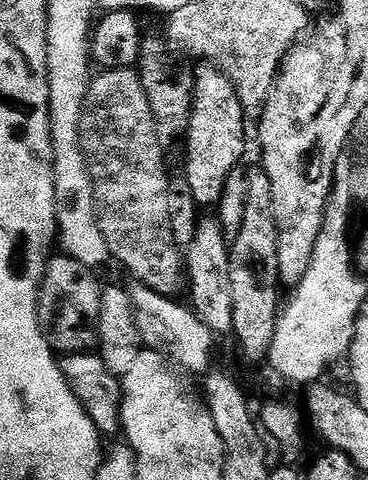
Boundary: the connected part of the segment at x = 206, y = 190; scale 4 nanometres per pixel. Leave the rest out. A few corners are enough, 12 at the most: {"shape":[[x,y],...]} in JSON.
{"shape":[[194,70],[183,177],[197,207],[219,207],[244,158],[236,86]]}

